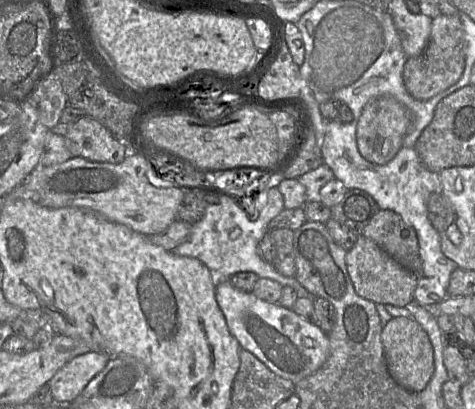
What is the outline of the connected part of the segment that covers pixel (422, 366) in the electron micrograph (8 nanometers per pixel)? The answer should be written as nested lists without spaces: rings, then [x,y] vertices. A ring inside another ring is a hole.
[[[392,317],[381,334],[387,368],[395,382],[406,390],[421,392],[435,371],[434,350],[428,334],[412,317]]]

